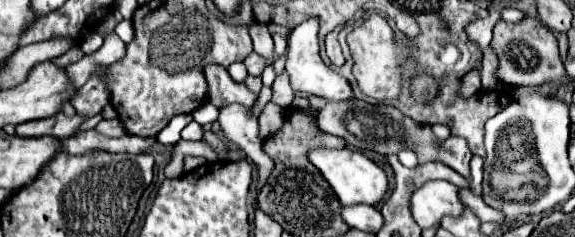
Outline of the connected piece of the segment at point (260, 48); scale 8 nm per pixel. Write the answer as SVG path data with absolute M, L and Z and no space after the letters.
M253 23L249 27L249 35L253 39L253 51L265 59L265 65L273 65L275 63L273 39L271 39L271 33L267 31L267 25Z

